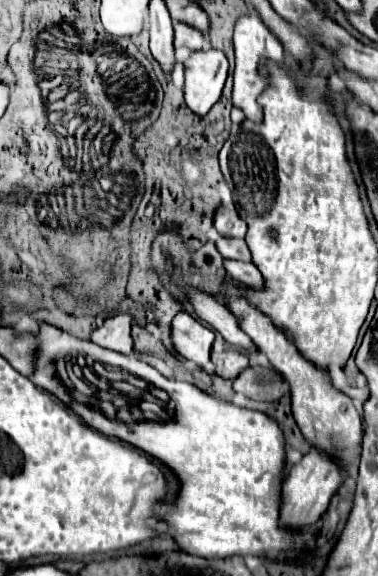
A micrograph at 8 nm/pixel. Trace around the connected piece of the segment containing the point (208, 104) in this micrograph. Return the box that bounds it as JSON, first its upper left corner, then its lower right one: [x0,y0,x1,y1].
[184,48,228,116]

